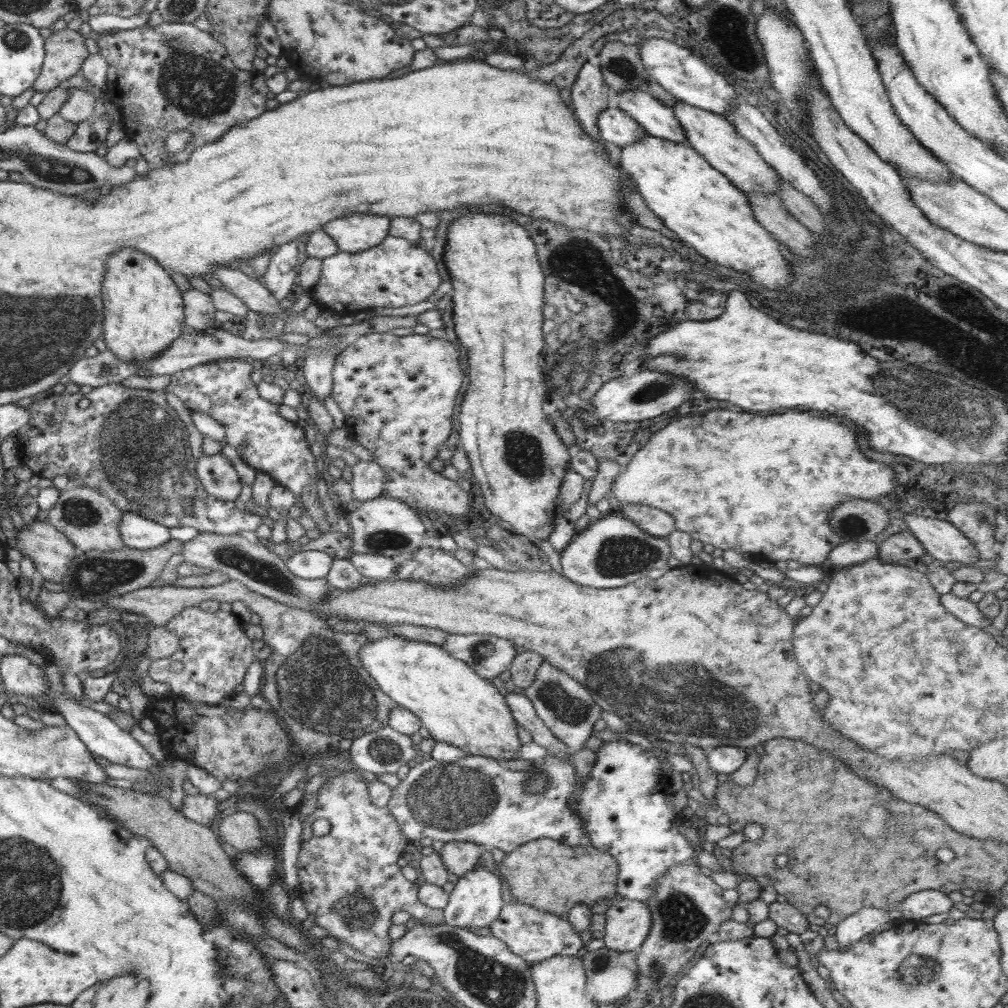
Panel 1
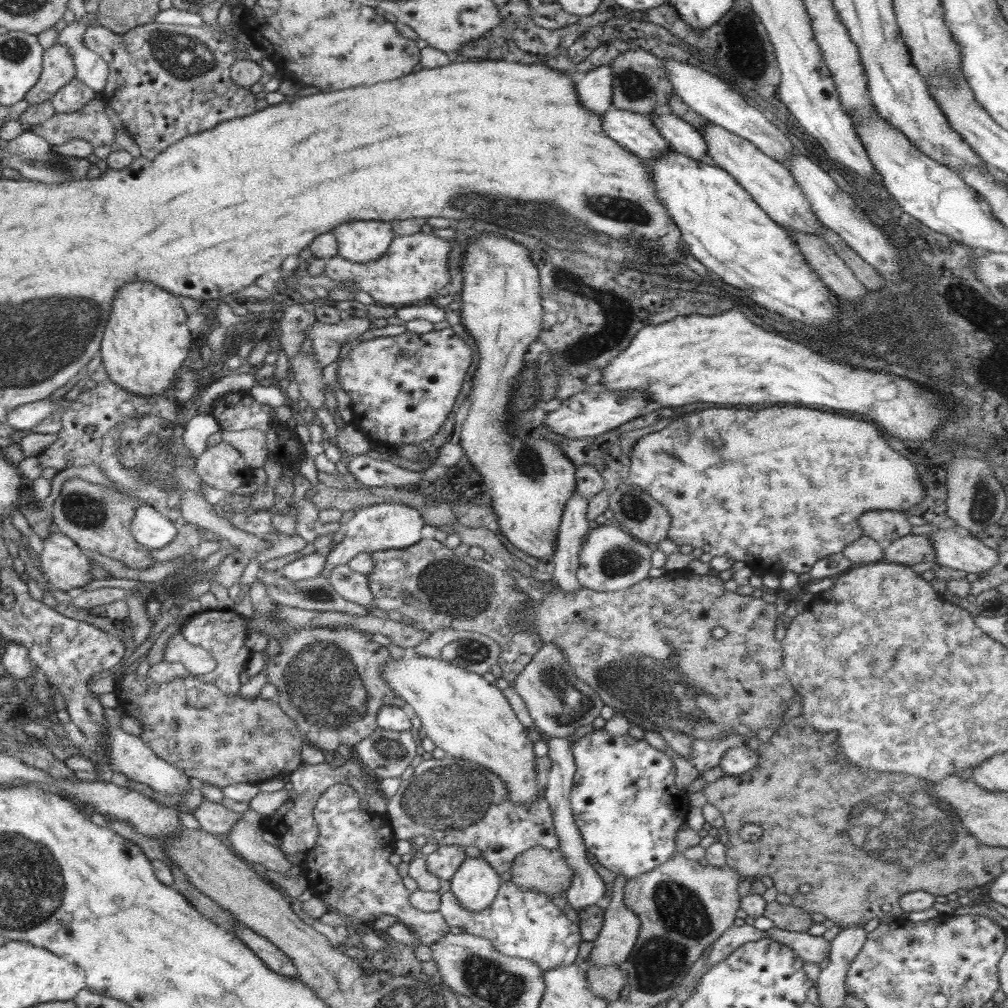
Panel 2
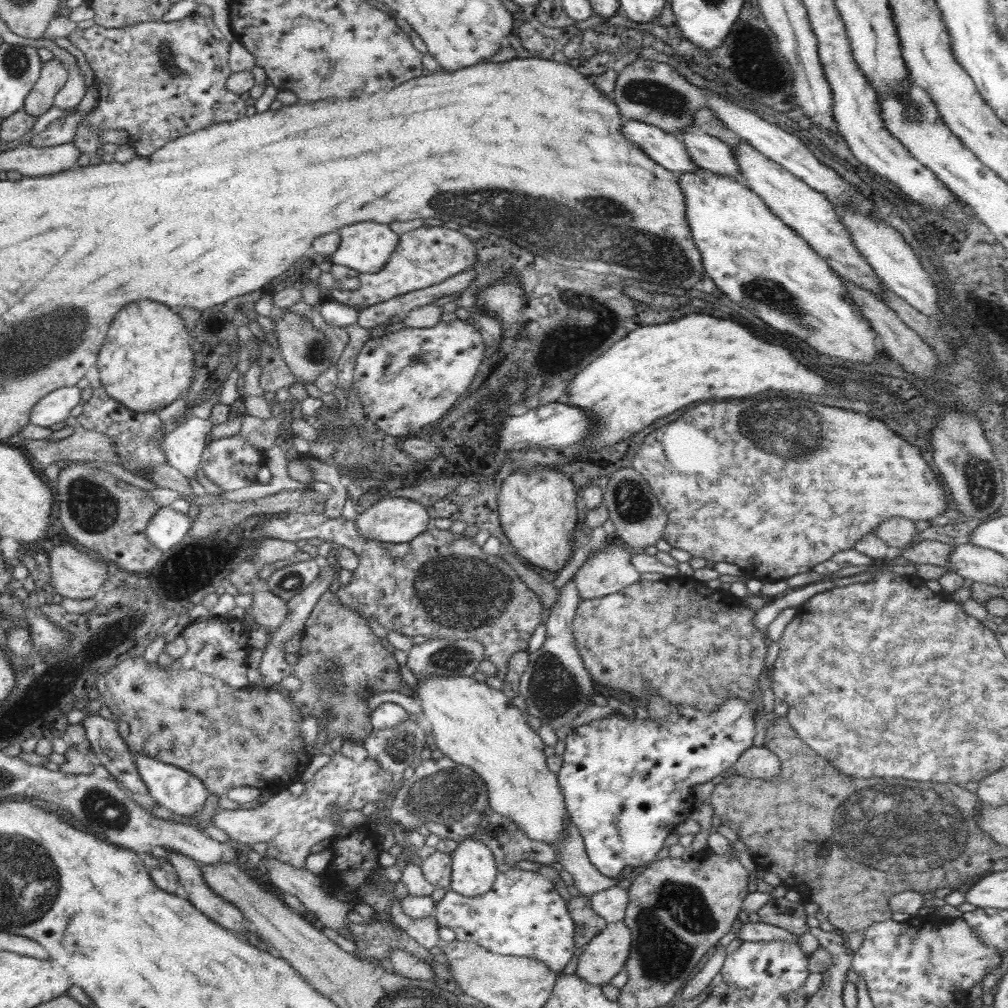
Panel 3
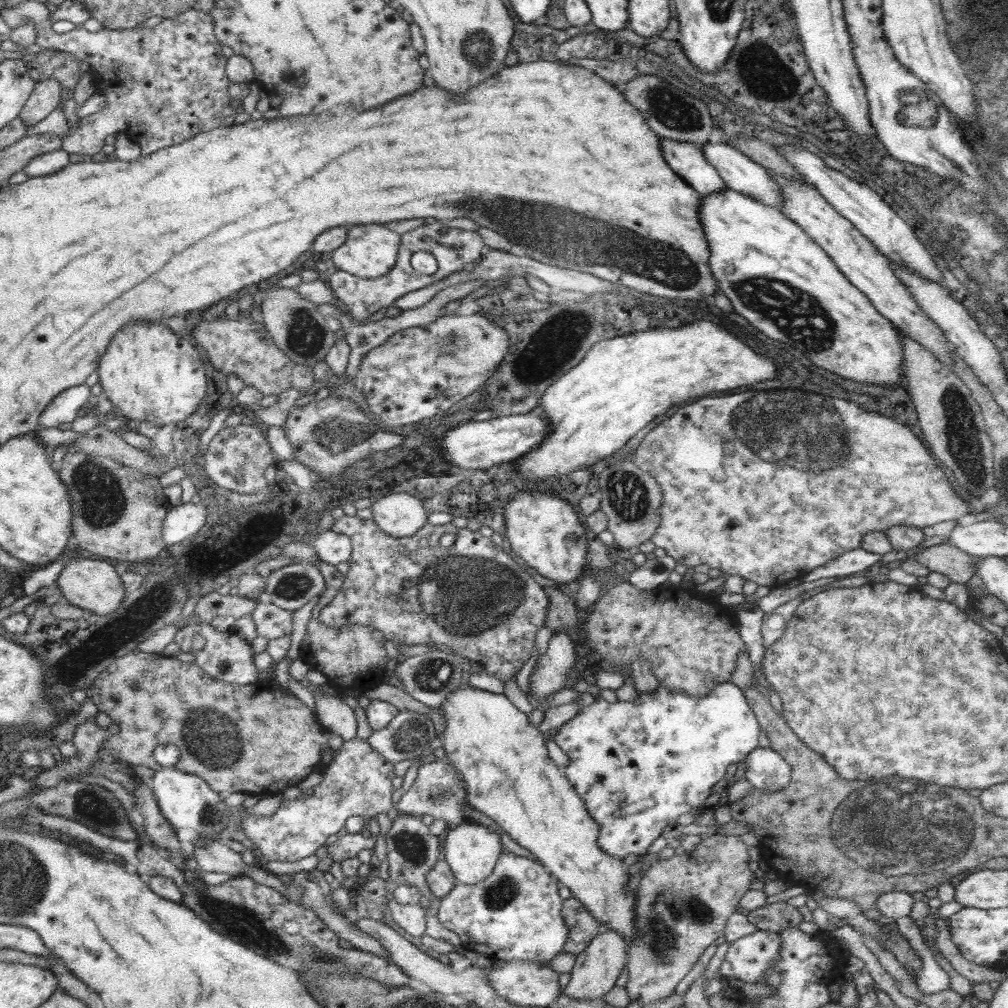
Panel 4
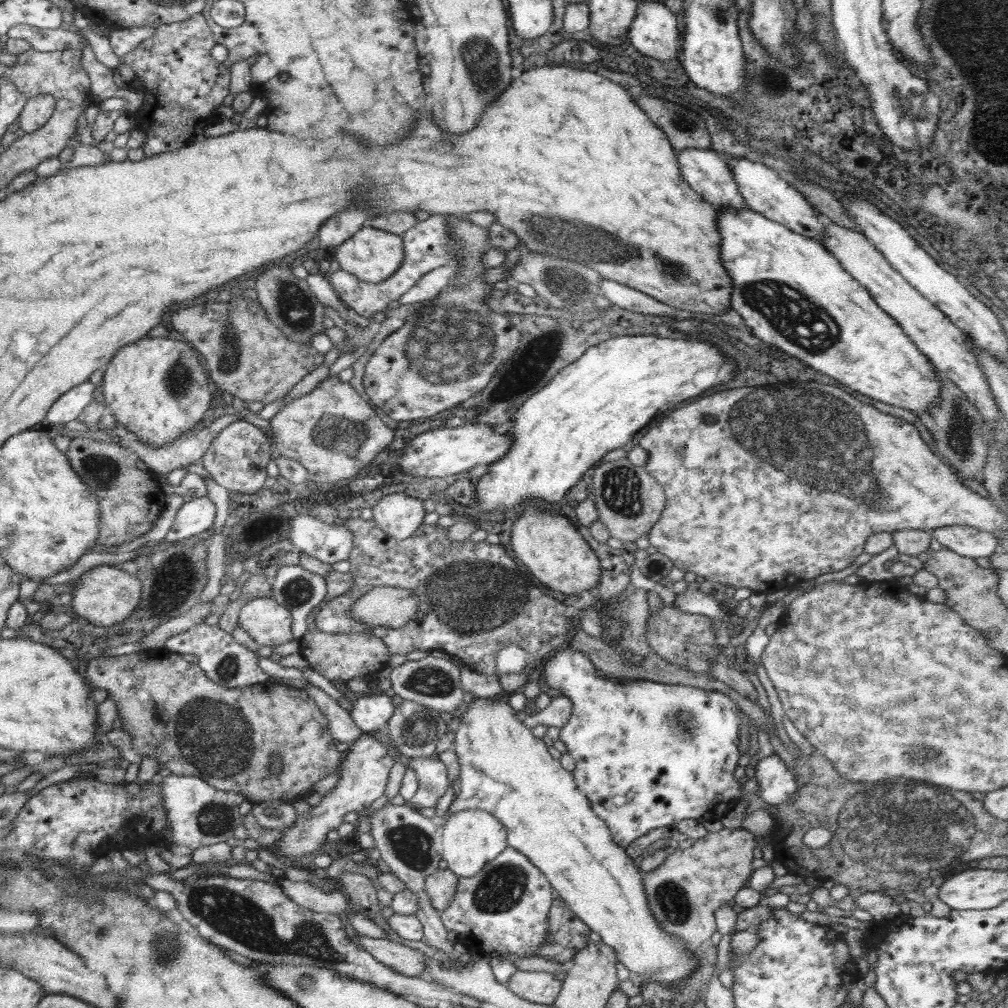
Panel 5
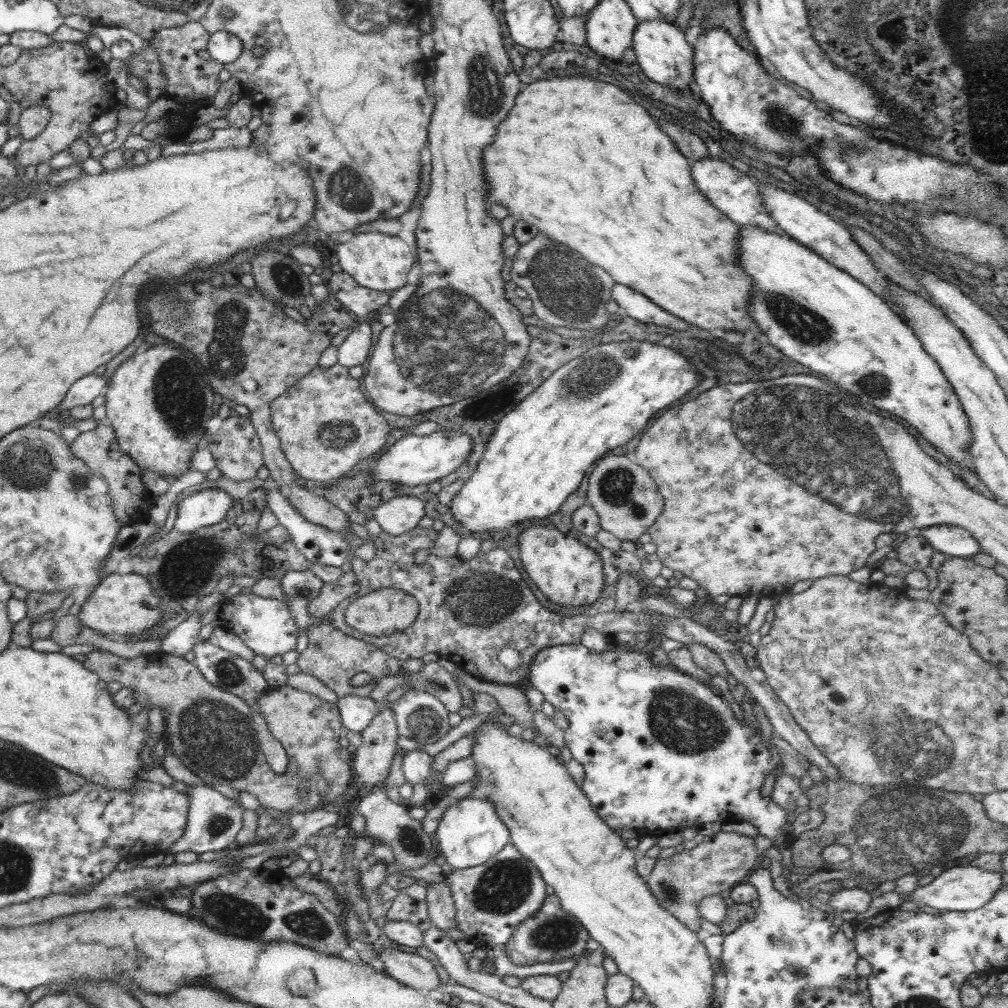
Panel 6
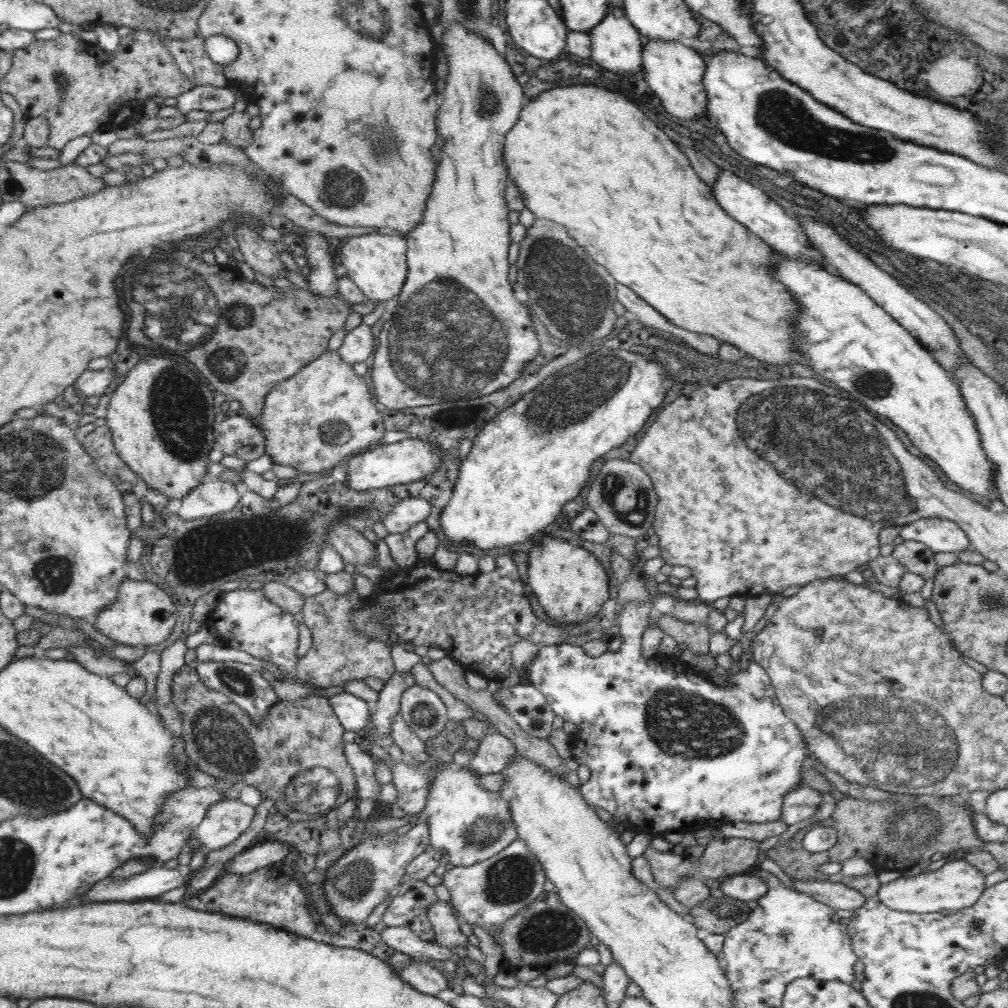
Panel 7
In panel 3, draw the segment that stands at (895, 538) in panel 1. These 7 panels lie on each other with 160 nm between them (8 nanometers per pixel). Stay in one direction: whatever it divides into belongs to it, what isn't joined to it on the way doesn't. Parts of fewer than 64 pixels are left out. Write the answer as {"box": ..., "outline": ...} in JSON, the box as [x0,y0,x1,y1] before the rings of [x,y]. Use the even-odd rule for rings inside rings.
{"box":[902,540,953,569],"outline":[[[916,540],[907,546],[902,557],[914,564],[932,564],[933,566],[942,566],[946,569],[950,565],[950,555],[952,555],[953,546],[938,542],[938,540]]]}

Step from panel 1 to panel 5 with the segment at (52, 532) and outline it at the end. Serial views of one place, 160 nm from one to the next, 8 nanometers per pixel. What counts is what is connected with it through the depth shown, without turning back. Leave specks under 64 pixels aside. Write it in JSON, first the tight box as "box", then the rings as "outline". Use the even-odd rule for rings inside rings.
{"box":[68,565,142,626],"outline":[[[98,565],[78,577],[68,610],[77,618],[85,618],[98,626],[124,622],[141,601],[142,584],[118,565]]]}

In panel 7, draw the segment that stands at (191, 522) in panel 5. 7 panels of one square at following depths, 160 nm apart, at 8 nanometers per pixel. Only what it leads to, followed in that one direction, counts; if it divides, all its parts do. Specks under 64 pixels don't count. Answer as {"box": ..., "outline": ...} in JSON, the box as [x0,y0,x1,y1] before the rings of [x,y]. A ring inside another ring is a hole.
{"box":[177,480,240,521],"outline":[[[221,480],[203,482],[181,499],[177,512],[187,521],[210,518],[232,510],[240,500],[235,485]]]}

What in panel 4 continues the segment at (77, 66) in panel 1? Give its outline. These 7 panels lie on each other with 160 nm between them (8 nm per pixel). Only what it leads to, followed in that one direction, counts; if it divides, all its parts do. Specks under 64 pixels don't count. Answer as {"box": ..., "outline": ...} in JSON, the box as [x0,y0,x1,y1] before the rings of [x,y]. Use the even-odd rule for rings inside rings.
{"box":[19,79,62,126],"outline":[[[46,79],[36,83],[19,117],[28,126],[44,120],[52,110],[60,106],[61,92],[62,85],[56,79]]]}

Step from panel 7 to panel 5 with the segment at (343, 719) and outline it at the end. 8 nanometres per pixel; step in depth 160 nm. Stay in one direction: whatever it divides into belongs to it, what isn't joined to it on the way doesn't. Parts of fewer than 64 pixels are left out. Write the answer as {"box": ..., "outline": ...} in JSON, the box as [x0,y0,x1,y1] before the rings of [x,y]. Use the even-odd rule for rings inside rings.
{"box":[349,693,396,733],"outline":[[[391,693],[380,696],[364,695],[353,702],[349,713],[360,730],[364,733],[374,733],[386,728],[396,708],[392,705],[391,697]]]}

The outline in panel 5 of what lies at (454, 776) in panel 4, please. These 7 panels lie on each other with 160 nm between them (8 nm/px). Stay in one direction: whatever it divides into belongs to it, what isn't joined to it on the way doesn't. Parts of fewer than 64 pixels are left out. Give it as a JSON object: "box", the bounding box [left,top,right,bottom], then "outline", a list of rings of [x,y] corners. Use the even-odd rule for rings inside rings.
{"box":[407,757,451,810],"outline":[[[416,757],[410,759],[409,767],[416,773],[419,787],[407,804],[418,810],[436,807],[438,799],[444,795],[451,784],[445,764],[430,757]]]}

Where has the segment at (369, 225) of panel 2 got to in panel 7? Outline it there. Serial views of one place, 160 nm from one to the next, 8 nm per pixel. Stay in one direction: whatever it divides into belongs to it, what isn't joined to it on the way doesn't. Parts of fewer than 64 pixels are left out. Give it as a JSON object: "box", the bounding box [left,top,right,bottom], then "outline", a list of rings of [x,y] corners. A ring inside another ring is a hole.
{"box":[340,233,407,302],"outline":[[[379,233],[348,237],[342,241],[340,258],[348,272],[348,278],[370,300],[386,302],[401,292],[407,275],[407,242],[398,235]]]}

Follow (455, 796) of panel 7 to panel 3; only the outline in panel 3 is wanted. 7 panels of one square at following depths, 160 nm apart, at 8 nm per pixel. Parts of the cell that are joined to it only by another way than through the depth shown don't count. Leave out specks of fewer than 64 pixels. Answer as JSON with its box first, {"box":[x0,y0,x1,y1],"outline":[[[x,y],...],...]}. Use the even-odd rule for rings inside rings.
{"box":[450,839,499,898],"outline":[[[476,839],[461,840],[451,857],[450,891],[470,898],[490,891],[499,870],[486,844]]]}

